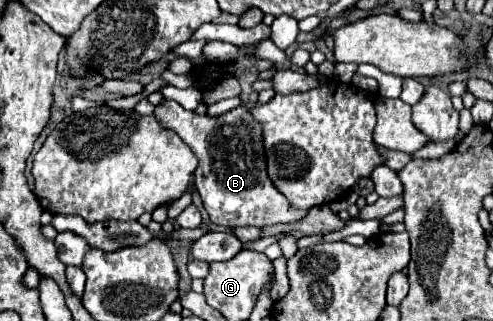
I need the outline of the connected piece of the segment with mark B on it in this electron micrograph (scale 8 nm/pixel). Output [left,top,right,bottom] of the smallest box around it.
[153,100,305,228]

